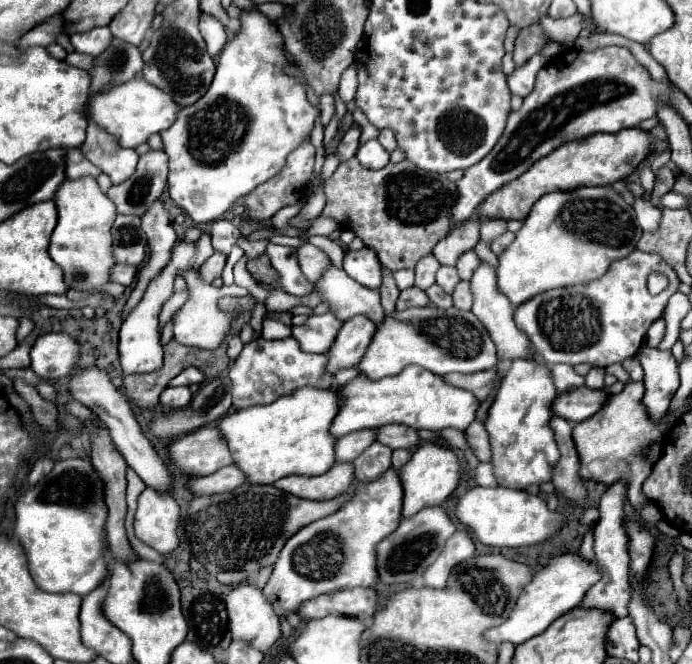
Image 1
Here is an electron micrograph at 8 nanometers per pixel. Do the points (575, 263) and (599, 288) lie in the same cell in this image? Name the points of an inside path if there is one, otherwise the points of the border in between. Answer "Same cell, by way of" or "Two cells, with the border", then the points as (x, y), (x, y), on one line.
Two cells, with the border (548, 292), (552, 289), (561, 289), (562, 287), (571, 287), (594, 281), (594, 279), (602, 277), (614, 261), (624, 259), (624, 257)

